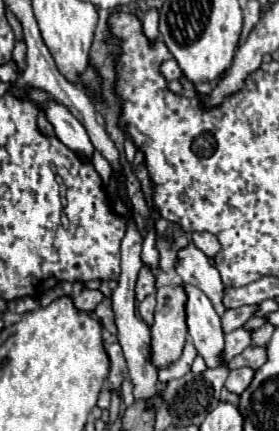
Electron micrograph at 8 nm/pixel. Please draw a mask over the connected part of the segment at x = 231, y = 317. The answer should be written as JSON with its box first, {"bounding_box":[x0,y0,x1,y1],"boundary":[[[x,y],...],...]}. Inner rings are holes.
{"bounding_box":[221,306,255,334],"boundary":[[[241,306],[241,308],[235,308],[235,310],[227,310],[223,316],[221,316],[221,326],[223,326],[223,332],[229,334],[237,328],[241,328],[255,312],[255,306]]]}

